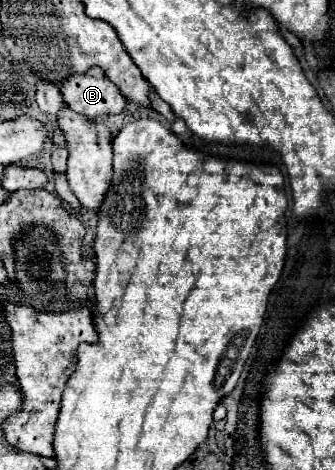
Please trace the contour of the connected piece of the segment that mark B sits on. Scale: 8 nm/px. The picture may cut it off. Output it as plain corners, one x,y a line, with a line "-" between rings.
97,68
87,74
73,74
61,84
61,94
73,112
89,120
121,114
125,108
125,98
117,86
113,86
113,82
105,78
103,70

